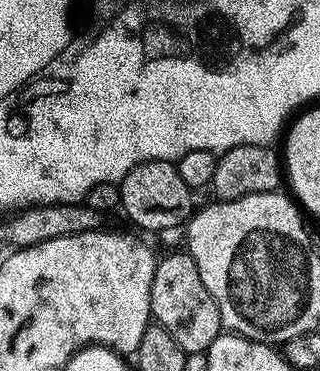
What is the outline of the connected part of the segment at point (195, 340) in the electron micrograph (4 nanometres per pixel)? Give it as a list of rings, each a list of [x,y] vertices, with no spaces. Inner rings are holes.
[[[182,249],[163,259],[161,256],[155,262],[150,313],[153,322],[172,333],[172,341],[176,341],[176,345],[180,345],[180,349],[184,349],[187,355],[207,351],[212,341],[216,341],[216,337],[224,331],[220,309],[212,293],[208,293],[204,286],[200,269],[196,269],[196,261]]]

